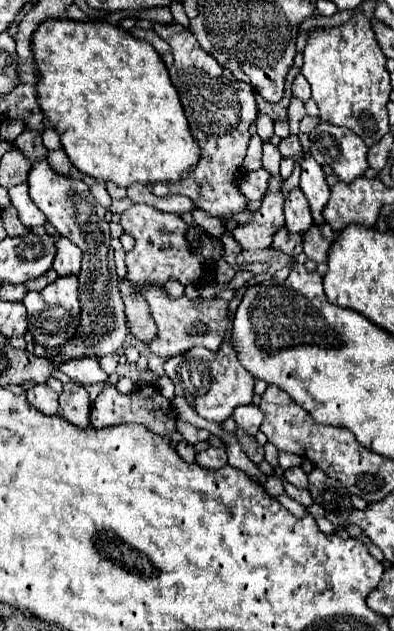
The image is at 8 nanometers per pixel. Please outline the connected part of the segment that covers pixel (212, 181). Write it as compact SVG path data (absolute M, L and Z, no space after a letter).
M177 21L165 25L165 23L153 23L153 29L163 37L171 49L175 63L169 69L171 83L179 91L181 105L185 109L185 117L189 121L191 135L197 139L201 159L195 169L185 173L185 177L177 181L163 181L153 185L155 195L187 195L195 207L207 211L211 217L229 217L241 211L249 209L249 199L241 193L235 173L243 167L247 143L251 139L249 125L257 119L257 99L255 99L255 89L245 83L235 79L235 75L217 63L215 57L205 53L195 37L179 25Z

